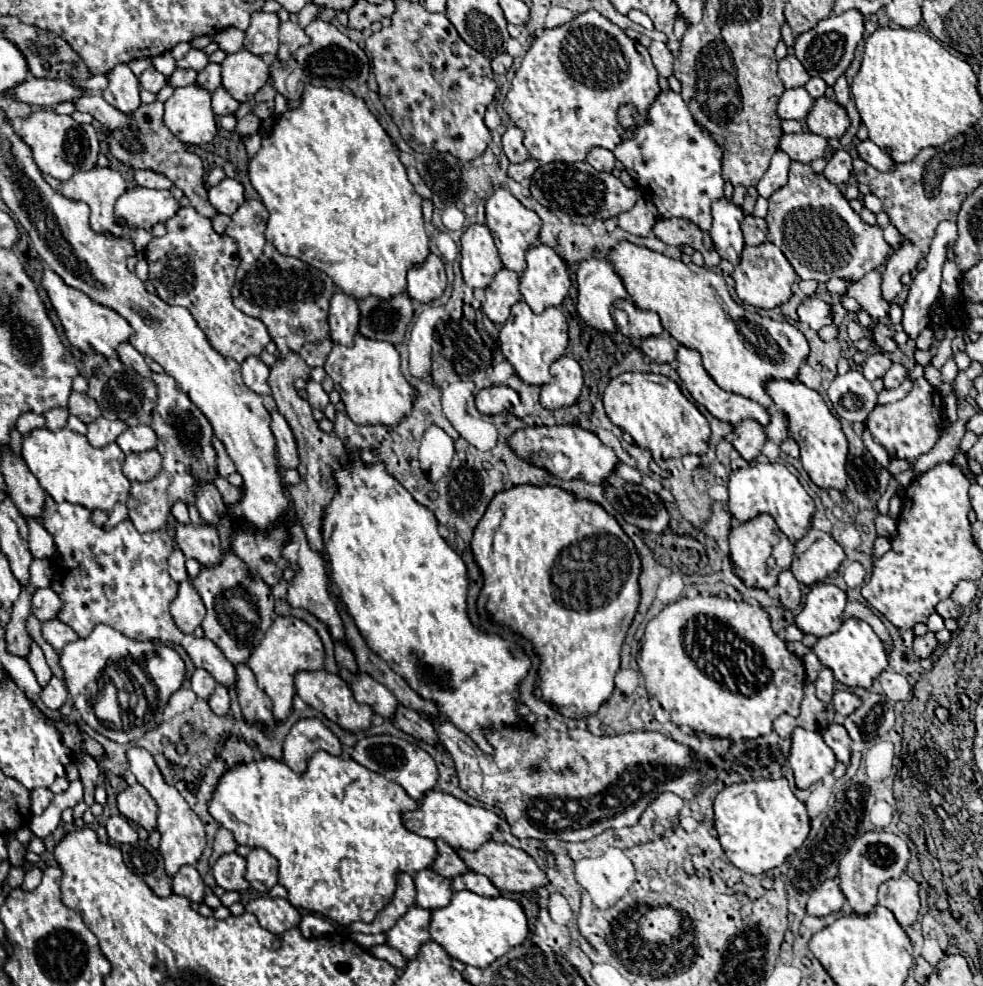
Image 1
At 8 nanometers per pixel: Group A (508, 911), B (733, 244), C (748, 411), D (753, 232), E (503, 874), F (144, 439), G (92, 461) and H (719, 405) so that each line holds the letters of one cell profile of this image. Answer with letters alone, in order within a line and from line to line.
A
B
C H
D
E
F
G

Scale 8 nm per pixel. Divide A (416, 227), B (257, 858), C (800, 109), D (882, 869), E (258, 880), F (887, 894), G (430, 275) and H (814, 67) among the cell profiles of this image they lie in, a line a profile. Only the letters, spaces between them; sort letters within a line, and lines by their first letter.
A
B E
C
D
F
G
H

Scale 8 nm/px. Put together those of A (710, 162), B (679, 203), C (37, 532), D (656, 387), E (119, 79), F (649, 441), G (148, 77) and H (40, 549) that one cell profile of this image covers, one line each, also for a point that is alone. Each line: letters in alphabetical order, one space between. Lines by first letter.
A B
C H
D F
E
G

